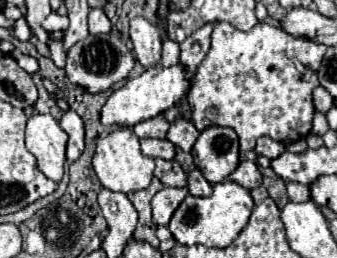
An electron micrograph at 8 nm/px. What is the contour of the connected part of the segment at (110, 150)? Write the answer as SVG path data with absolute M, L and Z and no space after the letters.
M117 128L97 142L97 150L93 156L93 168L105 188L127 194L127 192L143 190L151 184L155 162L153 162L153 158L141 154L139 138L133 134L131 128Z

